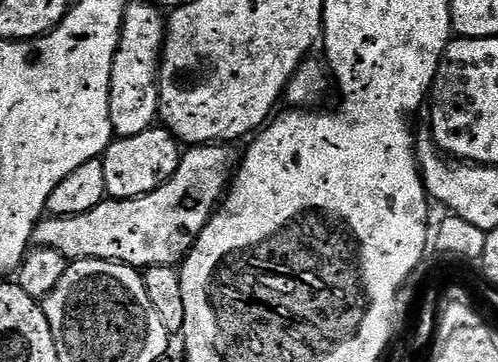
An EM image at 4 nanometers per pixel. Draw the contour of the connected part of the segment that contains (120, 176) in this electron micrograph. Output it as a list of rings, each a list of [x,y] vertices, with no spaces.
[[[153,128],[138,136],[116,138],[102,155],[102,172],[106,176],[106,195],[114,198],[137,198],[154,192],[174,176],[182,157],[181,143],[168,130]]]

